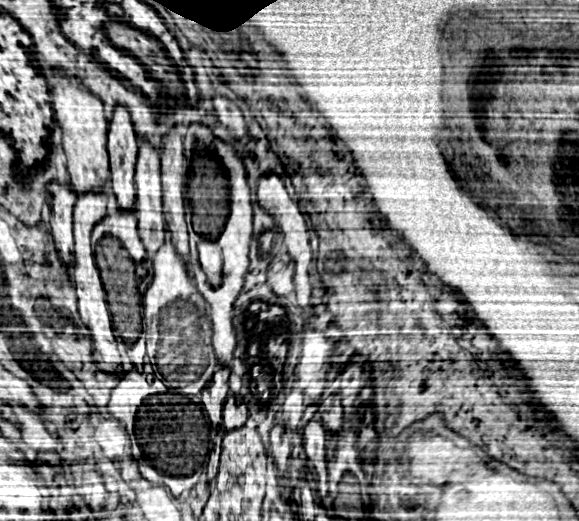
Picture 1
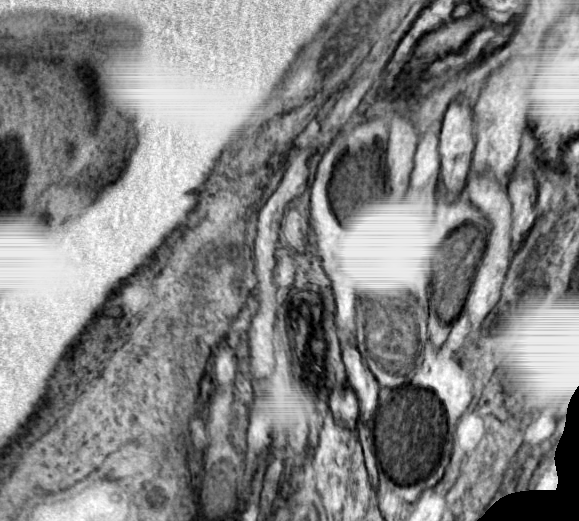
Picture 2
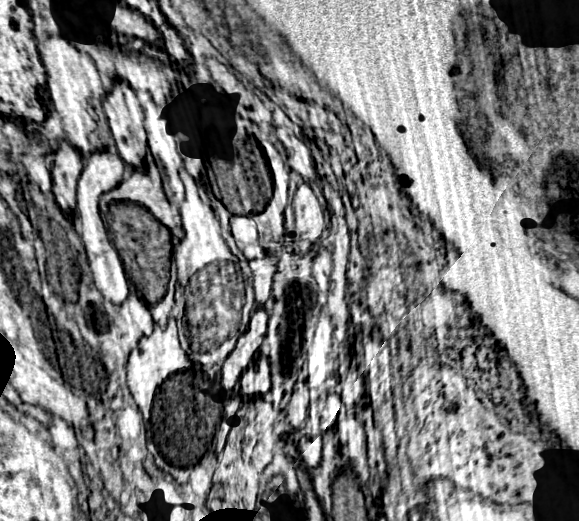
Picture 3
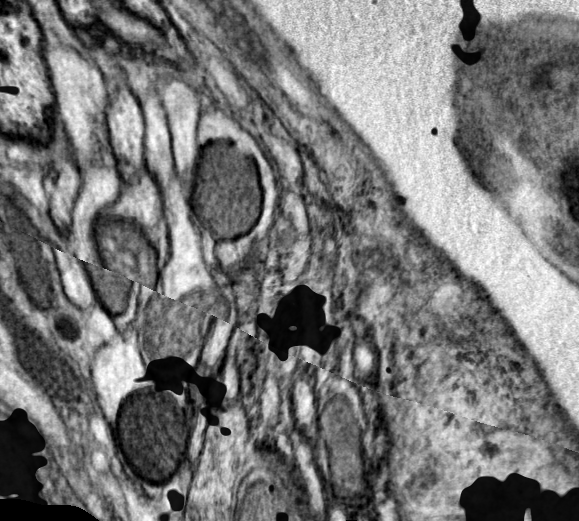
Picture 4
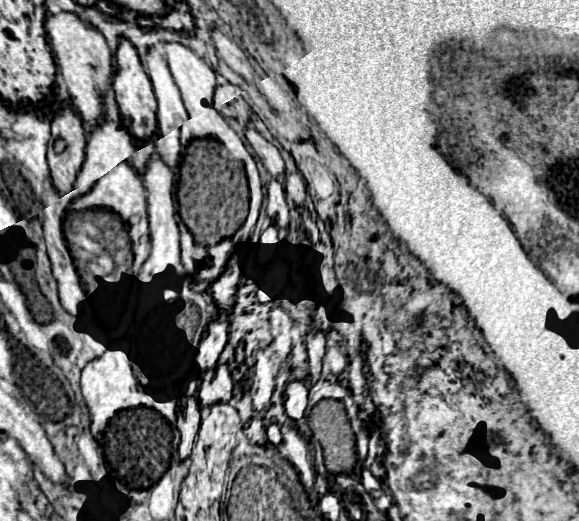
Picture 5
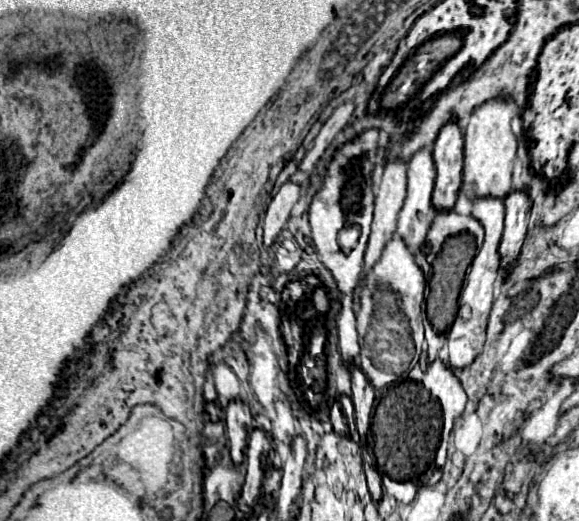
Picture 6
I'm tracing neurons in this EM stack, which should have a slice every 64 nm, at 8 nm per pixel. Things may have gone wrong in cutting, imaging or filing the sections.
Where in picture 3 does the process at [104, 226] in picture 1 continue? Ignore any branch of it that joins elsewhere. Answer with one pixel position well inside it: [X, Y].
[146, 184]

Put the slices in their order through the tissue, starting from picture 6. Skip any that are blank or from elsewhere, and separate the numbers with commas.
6, 1, 2, 3, 4, 5

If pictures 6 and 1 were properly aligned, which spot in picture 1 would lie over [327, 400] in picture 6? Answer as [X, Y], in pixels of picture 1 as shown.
[250, 404]

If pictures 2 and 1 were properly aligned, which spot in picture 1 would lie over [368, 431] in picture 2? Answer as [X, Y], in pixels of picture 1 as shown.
[213, 430]

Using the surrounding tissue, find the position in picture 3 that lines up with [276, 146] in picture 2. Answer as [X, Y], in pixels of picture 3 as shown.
[317, 133]

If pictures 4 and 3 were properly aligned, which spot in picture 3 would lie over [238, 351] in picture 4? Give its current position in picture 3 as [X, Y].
[275, 340]

